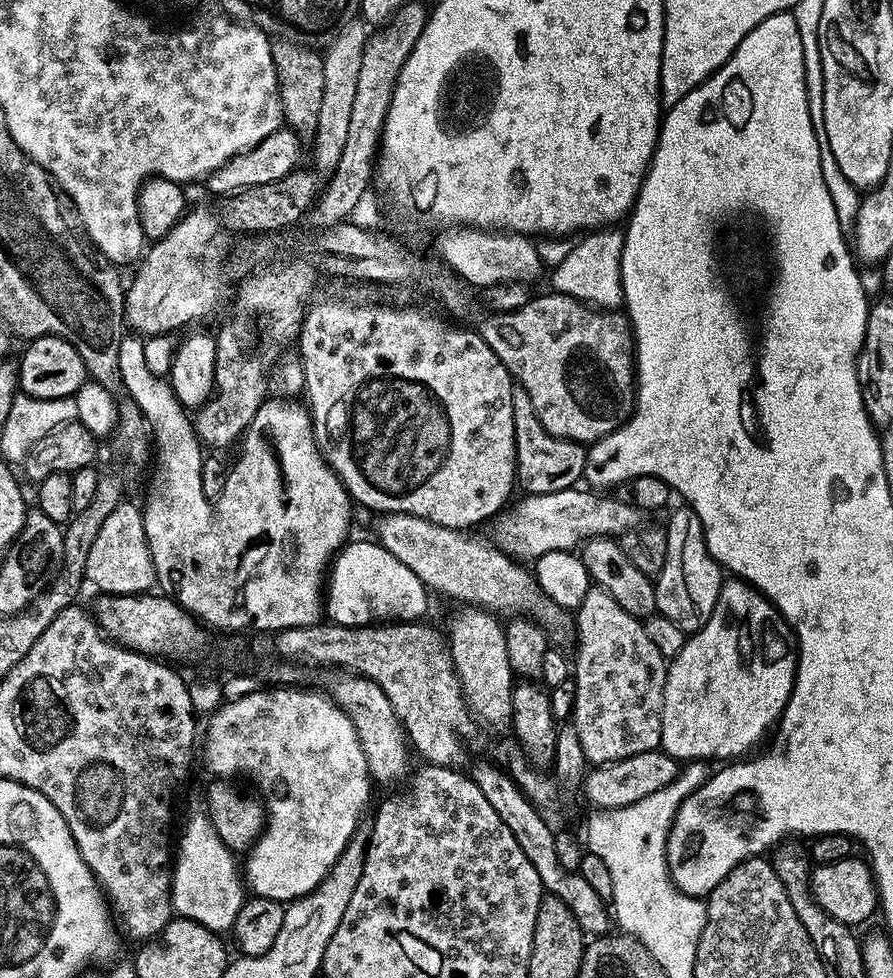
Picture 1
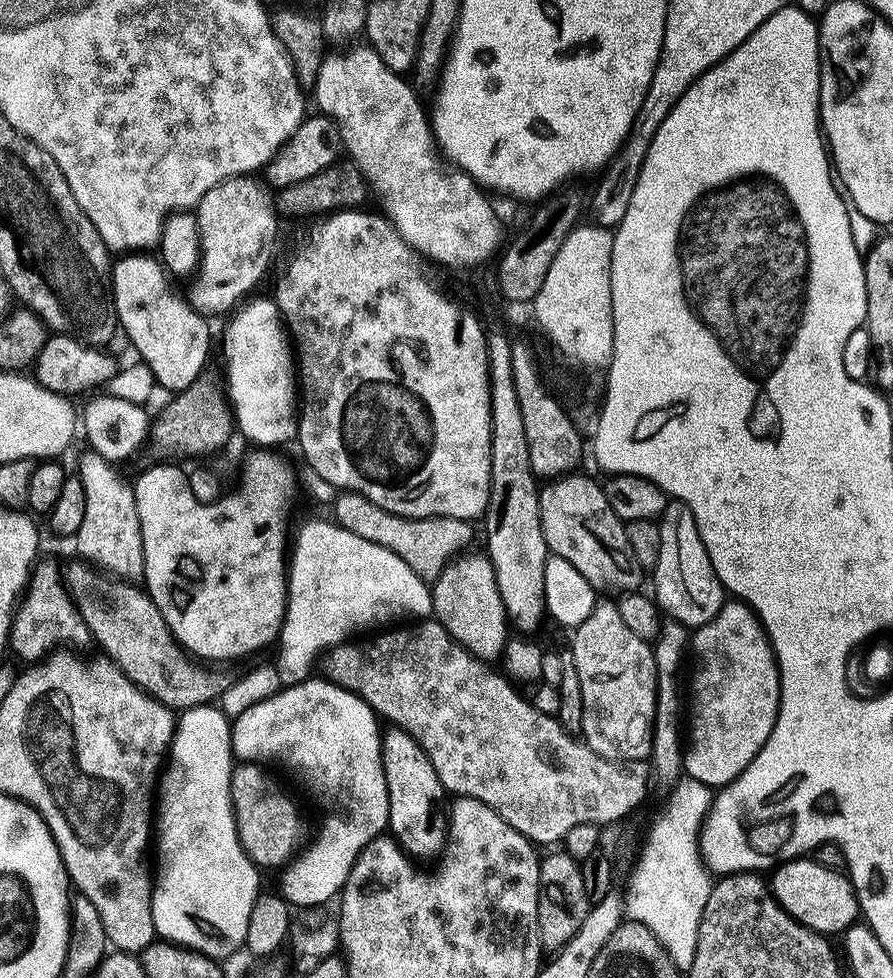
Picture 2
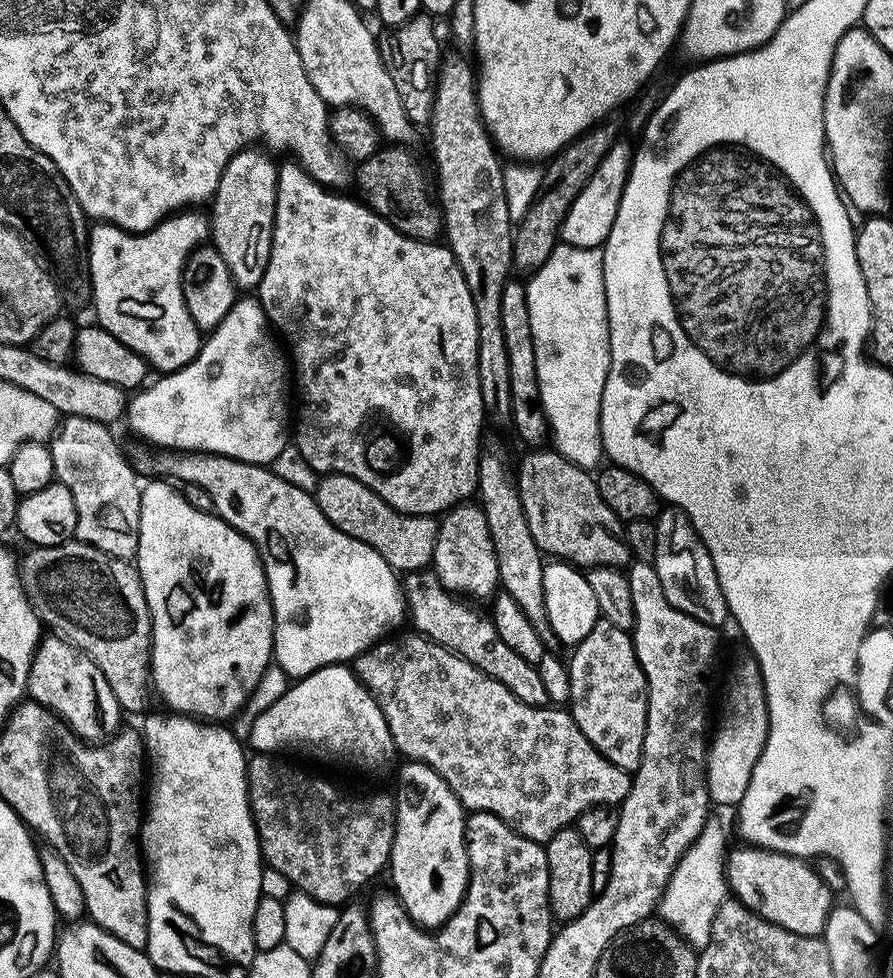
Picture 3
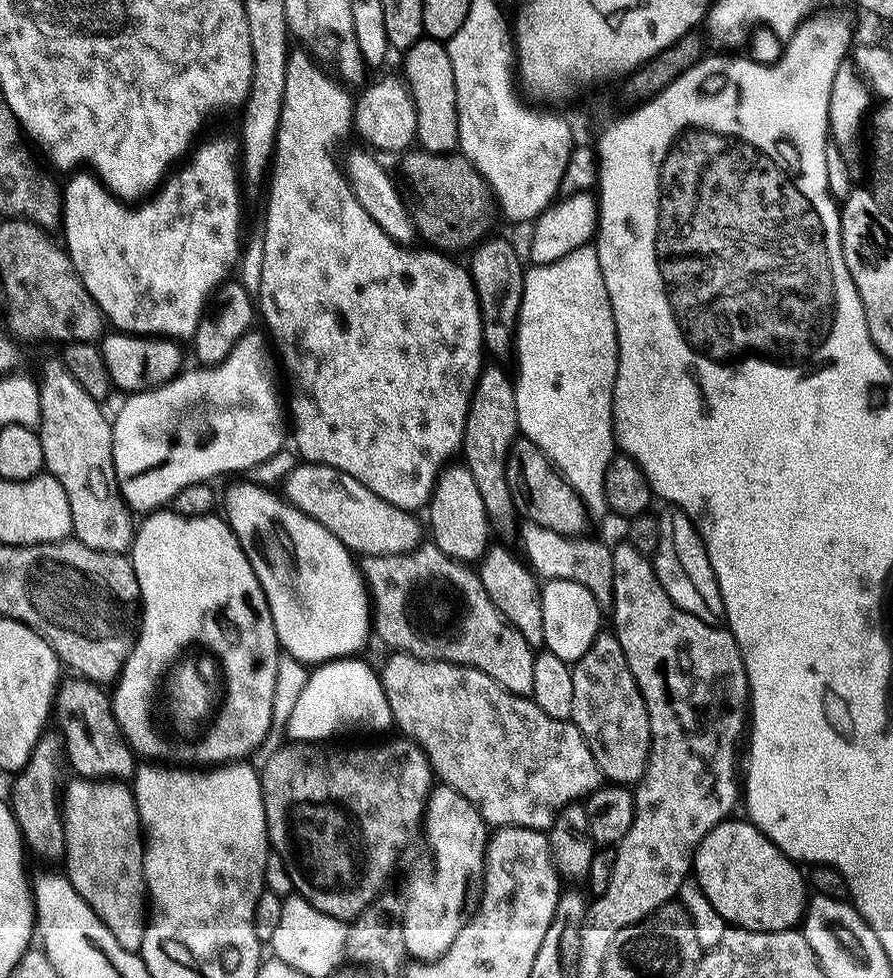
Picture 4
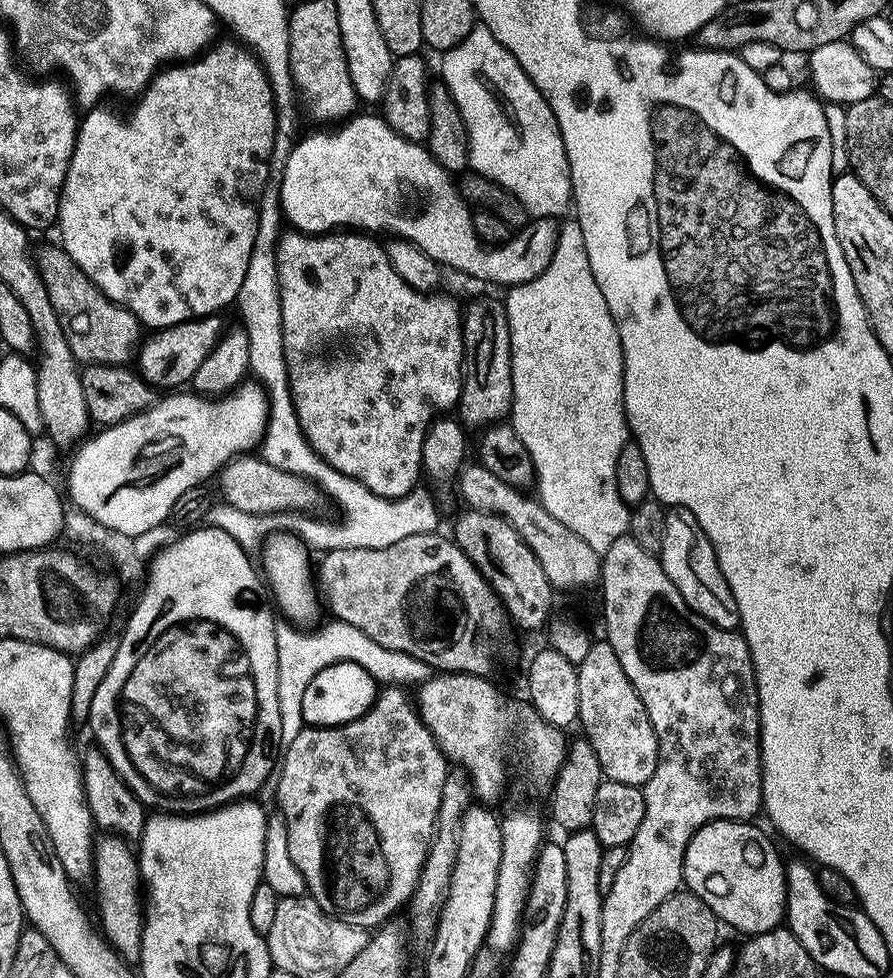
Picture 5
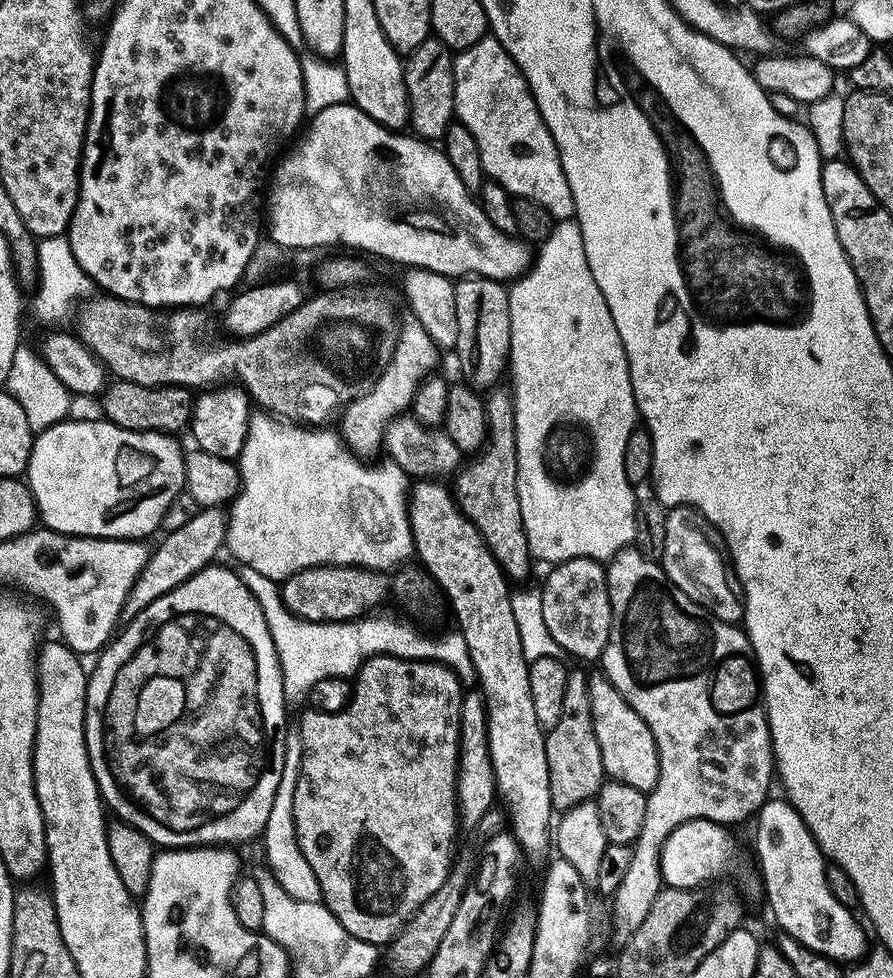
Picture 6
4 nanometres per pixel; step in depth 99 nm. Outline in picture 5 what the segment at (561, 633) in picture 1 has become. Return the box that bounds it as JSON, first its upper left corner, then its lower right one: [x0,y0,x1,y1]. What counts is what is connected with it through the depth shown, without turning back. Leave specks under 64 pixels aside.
[218,456,316,516]

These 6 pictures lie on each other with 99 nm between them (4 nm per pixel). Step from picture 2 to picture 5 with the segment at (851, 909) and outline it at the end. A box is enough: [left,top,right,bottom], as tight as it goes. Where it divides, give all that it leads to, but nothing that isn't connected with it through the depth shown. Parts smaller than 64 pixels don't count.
[684,820,788,937]

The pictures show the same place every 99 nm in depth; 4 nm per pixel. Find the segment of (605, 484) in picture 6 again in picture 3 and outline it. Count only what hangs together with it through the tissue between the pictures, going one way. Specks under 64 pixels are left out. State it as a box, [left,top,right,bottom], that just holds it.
[526,247,612,470]

